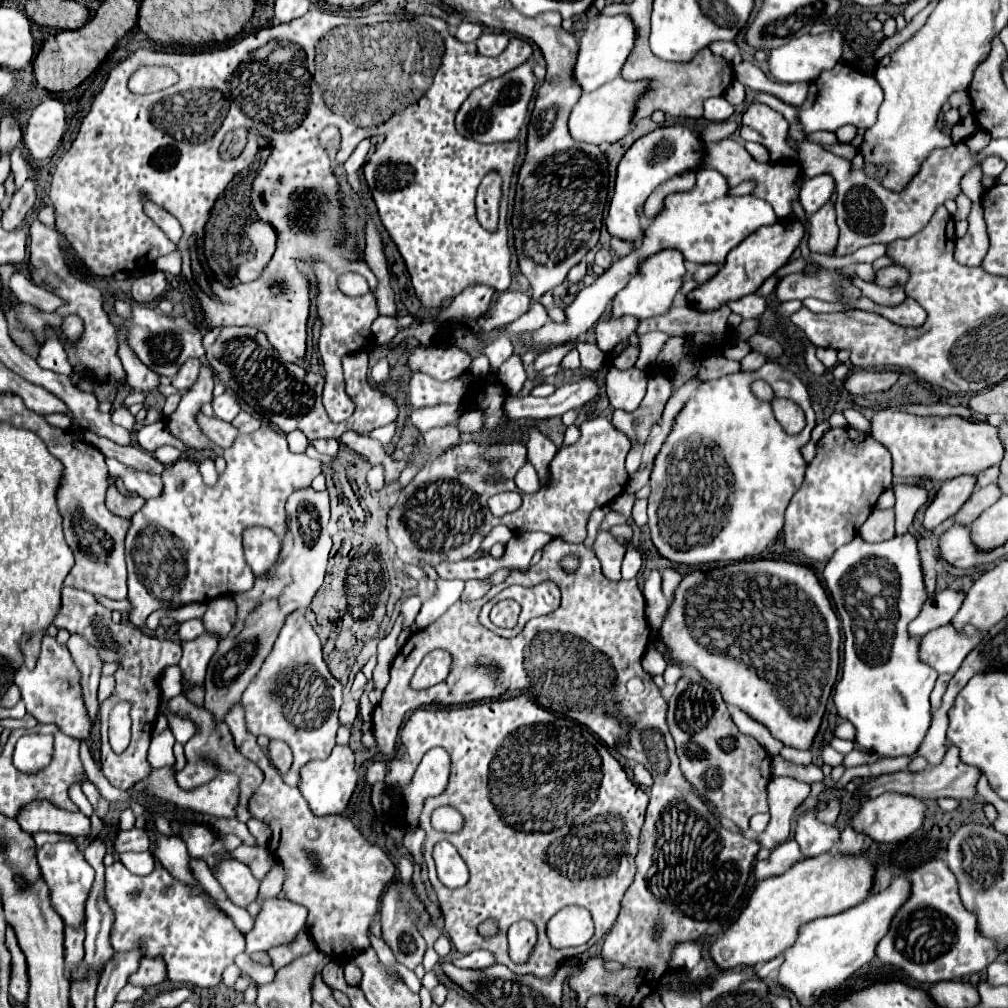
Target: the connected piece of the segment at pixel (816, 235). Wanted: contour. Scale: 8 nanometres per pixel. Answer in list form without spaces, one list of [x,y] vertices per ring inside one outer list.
[[[828,201],[820,211],[816,211],[808,219],[808,229],[810,229],[810,239],[808,239],[810,251],[830,255],[836,249],[838,225],[832,201]]]

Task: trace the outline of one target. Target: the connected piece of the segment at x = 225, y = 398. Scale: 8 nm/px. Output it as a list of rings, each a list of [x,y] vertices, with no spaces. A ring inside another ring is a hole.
[[[230,391],[218,395],[212,401],[212,407],[214,407],[214,413],[218,415],[218,419],[222,419],[222,421],[232,421],[240,413],[240,403]]]

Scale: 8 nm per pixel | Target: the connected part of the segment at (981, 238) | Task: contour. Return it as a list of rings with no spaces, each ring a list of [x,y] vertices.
[[[972,203],[972,211],[968,215],[968,223],[970,223],[968,233],[962,239],[956,241],[954,257],[962,265],[978,267],[984,261],[984,255],[988,251],[988,235],[986,235],[980,203]]]

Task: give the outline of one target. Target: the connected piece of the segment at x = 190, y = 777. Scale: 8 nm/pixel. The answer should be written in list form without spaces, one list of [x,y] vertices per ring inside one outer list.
[[[183,694],[173,697],[166,708],[165,714],[168,711],[172,713],[178,713],[178,715],[184,715],[194,719],[196,725],[200,727],[200,735],[196,735],[196,739],[190,739],[186,745],[184,745],[184,751],[186,751],[186,767],[176,773],[176,783],[182,789],[194,789],[198,785],[204,785],[208,781],[212,781],[218,771],[224,771],[224,773],[234,773],[238,779],[240,779],[240,797],[238,797],[238,805],[236,805],[236,819],[246,823],[250,819],[248,815],[248,799],[252,797],[252,793],[256,791],[256,787],[262,783],[264,775],[262,771],[248,759],[244,759],[244,755],[240,755],[240,751],[236,751],[234,747],[234,739],[232,739],[232,733],[228,729],[226,723],[212,723],[212,715],[204,709],[204,707],[198,707],[187,700]]]

